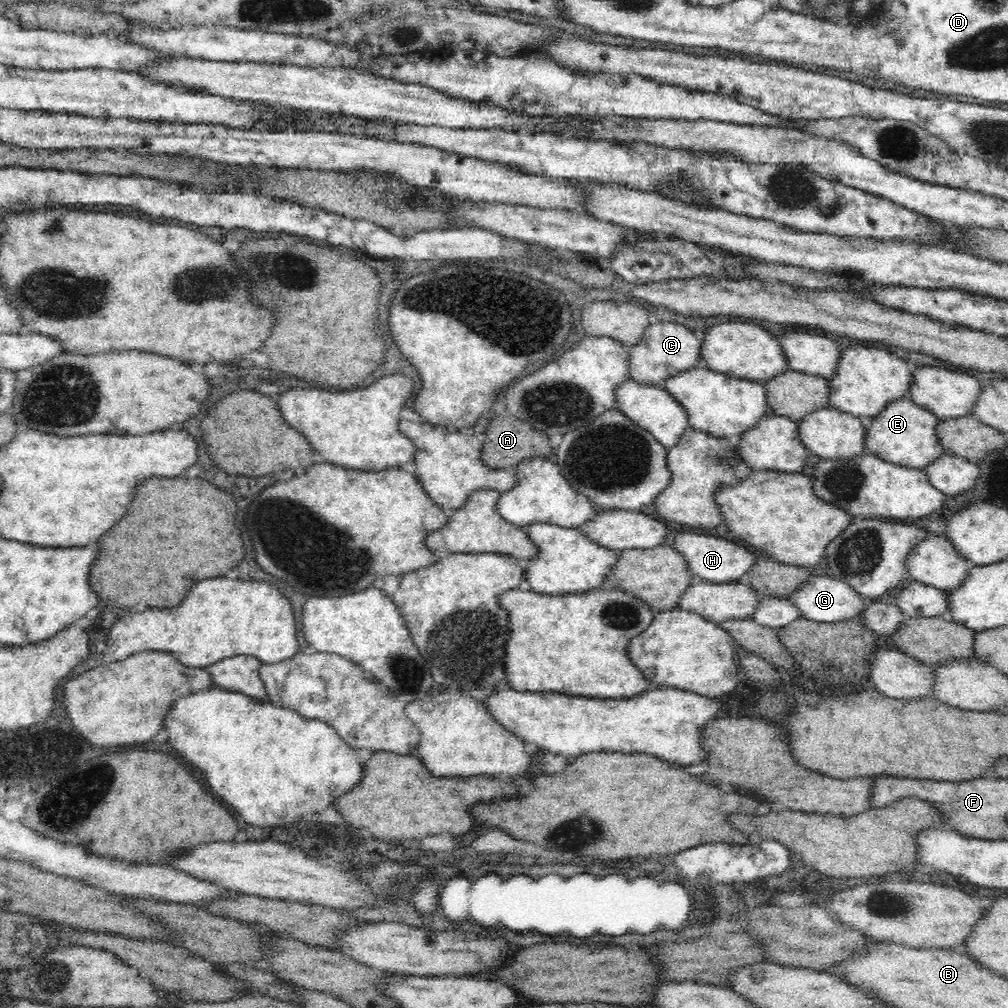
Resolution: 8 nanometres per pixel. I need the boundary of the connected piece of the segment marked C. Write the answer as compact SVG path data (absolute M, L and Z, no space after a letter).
M663 321L648 326L640 343L629 348L628 378L640 384L663 388L664 380L699 366L701 341L682 323Z

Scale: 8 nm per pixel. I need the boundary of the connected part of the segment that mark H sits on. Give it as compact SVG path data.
M690 532L678 533L673 547L684 557L688 565L688 571L696 581L709 581L712 583L735 582L746 574L758 559L746 547L737 545L722 537Z

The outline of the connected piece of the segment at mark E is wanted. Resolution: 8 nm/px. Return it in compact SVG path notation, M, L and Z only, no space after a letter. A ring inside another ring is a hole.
M905 397L888 402L876 416L865 421L864 445L874 455L892 464L924 469L944 453L936 436L936 415Z

